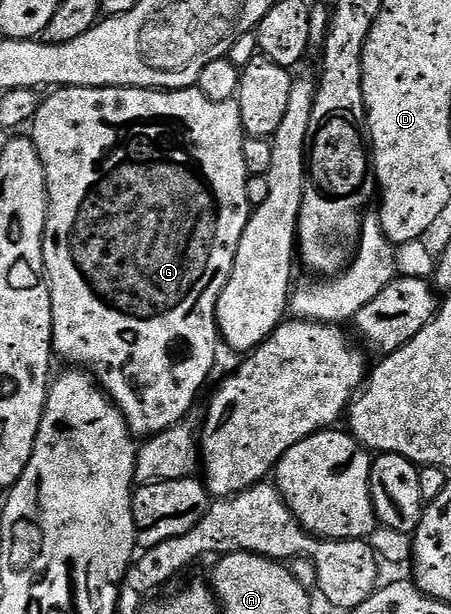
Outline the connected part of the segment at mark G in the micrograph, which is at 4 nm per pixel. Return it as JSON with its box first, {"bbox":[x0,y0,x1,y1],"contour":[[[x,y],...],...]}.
{"bbox":[31,86,251,436],"contour":[[[63,86],[63,87],[60,87],[60,88],[57,88],[57,89],[54,89],[54,90],[53,90],[53,91],[52,91],[52,93],[50,93],[50,94],[53,94],[53,95],[51,95],[51,96],[50,96],[50,98],[48,98],[48,97],[46,97],[46,98],[45,98],[45,99],[44,99],[44,101],[42,101],[42,104],[41,104],[41,106],[40,106],[40,107],[39,107],[39,109],[38,109],[38,110],[37,110],[37,115],[36,115],[36,116],[35,116],[35,117],[34,117],[34,118],[33,118],[33,120],[32,120],[32,123],[31,123],[31,129],[33,129],[33,131],[31,131],[31,137],[32,137],[32,139],[33,139],[33,145],[34,145],[34,146],[36,146],[36,148],[37,148],[37,155],[38,155],[38,156],[40,156],[40,157],[41,157],[41,163],[42,163],[42,164],[43,164],[43,168],[44,168],[44,169],[45,169],[45,187],[46,187],[46,188],[48,188],[48,190],[49,190],[49,216],[48,216],[48,218],[46,218],[46,220],[45,220],[45,272],[46,272],[46,275],[47,275],[47,281],[48,281],[48,284],[49,284],[49,295],[50,295],[50,296],[51,296],[51,300],[52,300],[52,301],[53,301],[53,352],[54,352],[54,355],[56,355],[56,357],[57,357],[57,358],[58,358],[58,359],[60,359],[60,358],[62,358],[62,360],[63,360],[63,361],[65,361],[65,362],[69,362],[69,363],[65,363],[65,364],[72,364],[72,365],[73,365],[73,366],[74,366],[74,367],[77,367],[77,368],[84,368],[84,369],[85,369],[85,370],[86,370],[86,371],[89,371],[89,370],[94,370],[94,372],[95,372],[95,373],[97,373],[97,375],[95,375],[95,378],[96,378],[96,381],[97,381],[97,382],[98,382],[98,383],[99,383],[99,385],[100,385],[100,387],[101,387],[101,389],[102,389],[102,390],[104,390],[104,391],[105,391],[105,393],[106,393],[106,394],[108,394],[108,395],[109,395],[109,397],[110,397],[110,398],[112,398],[112,399],[113,399],[113,402],[114,402],[114,403],[115,403],[115,404],[116,404],[116,406],[117,406],[117,407],[119,407],[119,408],[120,408],[120,410],[121,410],[121,414],[122,414],[122,416],[123,416],[123,417],[124,417],[124,418],[125,418],[125,419],[126,419],[126,420],[127,420],[127,424],[128,424],[128,425],[129,425],[129,429],[130,429],[130,430],[132,430],[132,431],[133,431],[133,433],[134,433],[134,435],[137,435],[137,436],[142,436],[142,435],[141,435],[141,434],[145,434],[145,435],[144,435],[144,436],[152,436],[152,435],[155,435],[155,434],[161,434],[161,433],[162,433],[162,432],[163,432],[163,431],[165,431],[165,430],[170,430],[170,428],[171,428],[171,427],[172,427],[172,426],[175,426],[175,425],[177,425],[177,423],[179,423],[179,422],[184,422],[184,421],[186,421],[186,419],[188,419],[188,418],[189,418],[189,417],[190,417],[190,416],[189,416],[189,415],[188,415],[188,414],[189,414],[189,409],[191,409],[191,408],[192,408],[192,406],[193,406],[193,401],[195,401],[195,400],[196,400],[196,398],[197,398],[197,393],[199,393],[199,392],[200,392],[200,390],[201,390],[201,385],[203,385],[203,384],[204,384],[204,382],[205,382],[205,381],[207,381],[207,380],[208,380],[208,378],[209,378],[209,373],[211,373],[211,372],[212,372],[212,370],[213,370],[213,365],[215,365],[215,364],[216,364],[216,362],[217,362],[217,344],[218,344],[218,345],[219,345],[219,333],[218,333],[218,327],[217,327],[217,305],[218,305],[218,304],[219,304],[219,300],[220,300],[220,296],[221,296],[221,294],[222,294],[222,293],[223,293],[223,292],[224,292],[224,288],[225,288],[225,286],[226,286],[226,285],[227,285],[227,284],[228,284],[228,280],[229,280],[229,277],[230,277],[230,276],[232,276],[232,270],[233,270],[233,265],[234,265],[234,264],[235,264],[235,260],[236,260],[236,252],[237,252],[237,249],[238,249],[238,248],[239,248],[239,244],[240,244],[240,238],[241,238],[241,237],[242,237],[242,236],[243,236],[243,234],[244,234],[244,229],[245,229],[245,228],[247,228],[247,224],[248,224],[248,222],[249,222],[249,217],[250,217],[250,213],[251,213],[251,207],[250,207],[250,205],[249,205],[249,197],[248,197],[248,196],[247,196],[247,184],[248,184],[248,183],[249,183],[249,179],[250,179],[250,177],[251,177],[251,175],[250,175],[250,172],[249,172],[249,169],[248,169],[248,168],[247,168],[247,164],[246,164],[246,163],[245,163],[245,139],[246,139],[246,137],[247,137],[247,135],[246,135],[246,133],[245,133],[245,129],[244,129],[244,128],[243,128],[243,124],[242,124],[242,123],[241,123],[241,104],[240,104],[240,101],[237,101],[237,100],[230,100],[230,101],[228,101],[228,102],[216,102],[216,101],[215,101],[215,100],[211,100],[211,99],[210,99],[210,98],[209,98],[209,97],[207,97],[207,96],[206,96],[206,95],[205,95],[205,94],[204,94],[204,92],[203,92],[203,91],[202,91],[202,90],[200,90],[200,88],[186,88],[186,89],[184,89],[184,90],[155,90],[155,89],[152,89],[152,88],[142,88],[142,87],[140,87],[140,86],[118,86],[118,87],[115,87],[115,86]]]}

